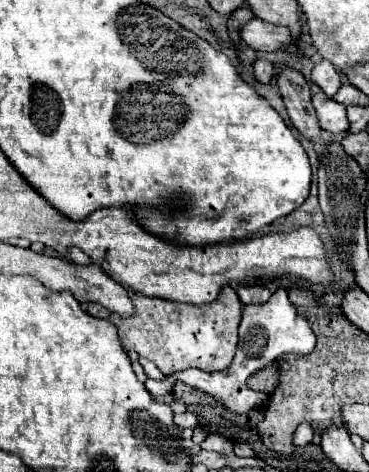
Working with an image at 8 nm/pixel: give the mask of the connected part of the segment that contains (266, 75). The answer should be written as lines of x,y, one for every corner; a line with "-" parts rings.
256,59
254,75
256,75
256,81
270,83
270,79
272,79
272,63
266,61
266,59

